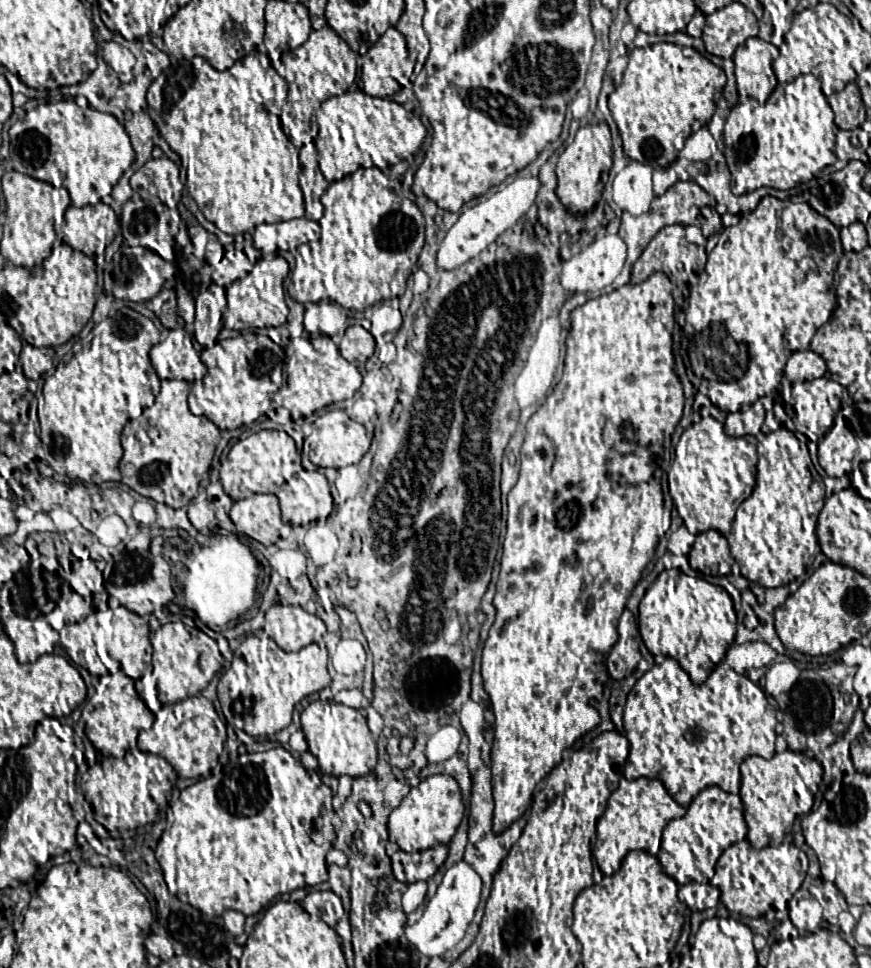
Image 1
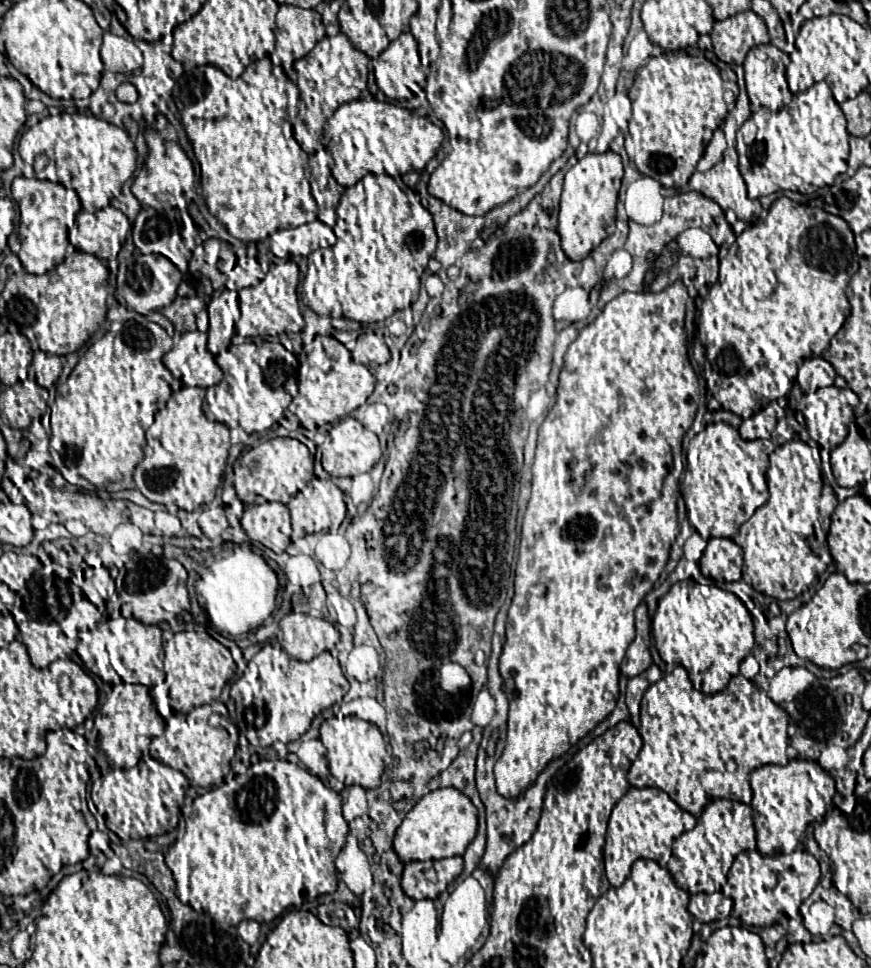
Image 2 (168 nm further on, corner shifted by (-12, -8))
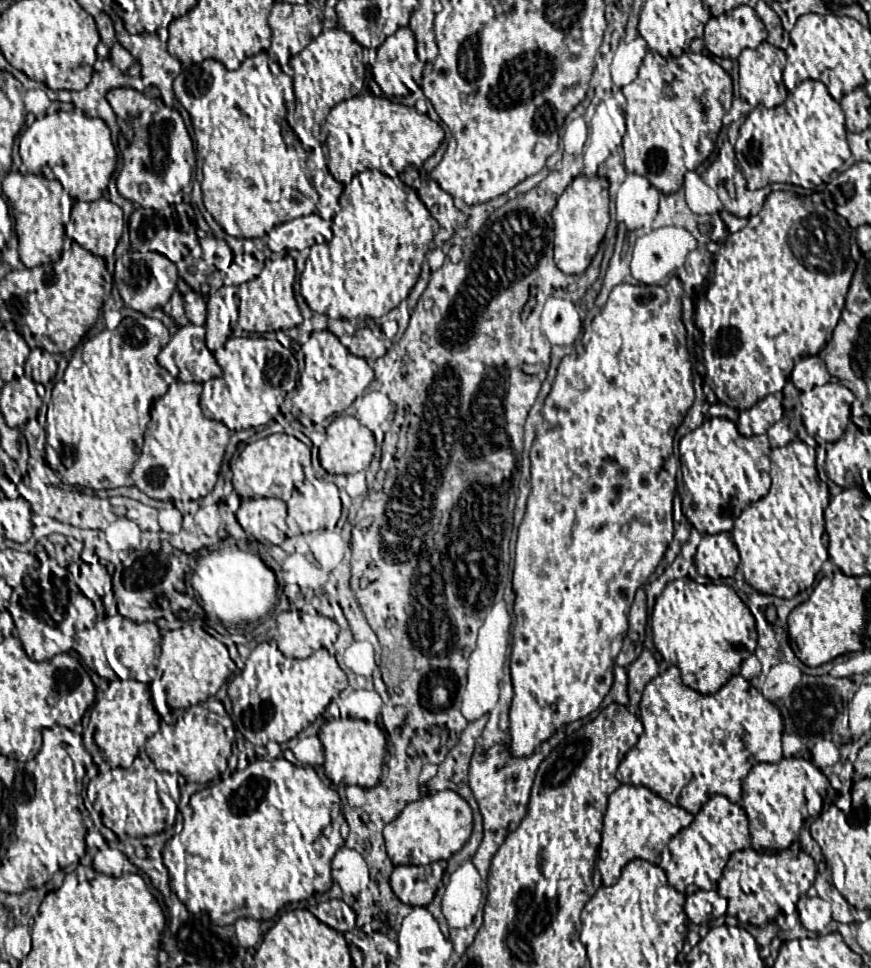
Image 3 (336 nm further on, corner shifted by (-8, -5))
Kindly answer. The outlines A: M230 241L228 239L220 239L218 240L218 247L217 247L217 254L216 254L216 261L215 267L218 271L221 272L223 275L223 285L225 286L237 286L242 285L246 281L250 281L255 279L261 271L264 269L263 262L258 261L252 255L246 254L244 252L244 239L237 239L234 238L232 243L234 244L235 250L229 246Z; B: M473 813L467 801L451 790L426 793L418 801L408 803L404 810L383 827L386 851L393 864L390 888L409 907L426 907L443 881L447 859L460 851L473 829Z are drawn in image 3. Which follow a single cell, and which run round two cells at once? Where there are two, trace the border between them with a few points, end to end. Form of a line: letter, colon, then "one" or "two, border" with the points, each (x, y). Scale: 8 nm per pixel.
A: one
B: two, border (446, 860), (440, 859), (427, 864), (400, 864), (393, 866)

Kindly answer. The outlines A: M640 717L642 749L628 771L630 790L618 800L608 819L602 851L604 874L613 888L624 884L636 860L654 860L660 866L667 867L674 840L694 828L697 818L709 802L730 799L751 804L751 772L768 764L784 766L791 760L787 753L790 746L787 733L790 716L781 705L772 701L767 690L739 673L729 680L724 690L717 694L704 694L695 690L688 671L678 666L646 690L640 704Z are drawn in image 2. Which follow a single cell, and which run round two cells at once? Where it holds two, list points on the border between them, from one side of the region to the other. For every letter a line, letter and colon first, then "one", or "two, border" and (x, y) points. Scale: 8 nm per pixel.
A: two, border (631, 787), (659, 787), (696, 819)

